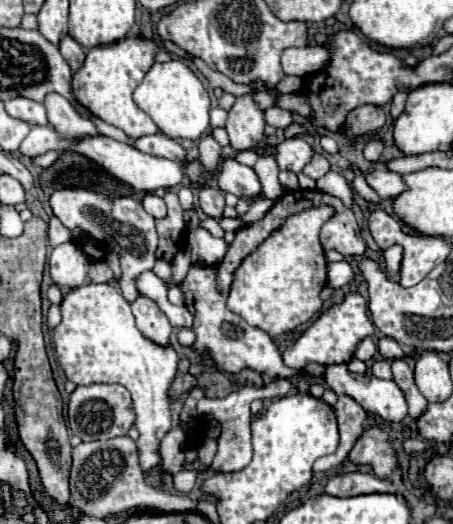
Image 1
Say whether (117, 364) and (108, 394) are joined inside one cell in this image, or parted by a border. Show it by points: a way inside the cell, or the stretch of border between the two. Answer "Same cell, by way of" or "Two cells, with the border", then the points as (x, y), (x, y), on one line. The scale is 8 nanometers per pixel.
Two cells, with the border (78, 386), (94, 385), (95, 383), (123, 385), (132, 395), (133, 409), (136, 415), (134, 426)

